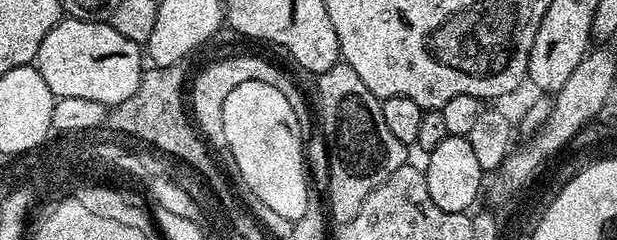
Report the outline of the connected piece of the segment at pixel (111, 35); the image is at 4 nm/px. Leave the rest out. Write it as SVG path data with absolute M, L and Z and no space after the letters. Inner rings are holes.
M61 18L42 41L34 60L46 85L50 85L56 97L86 97L86 101L98 101L115 105L129 99L138 89L142 66L141 44L122 37L108 21Z

